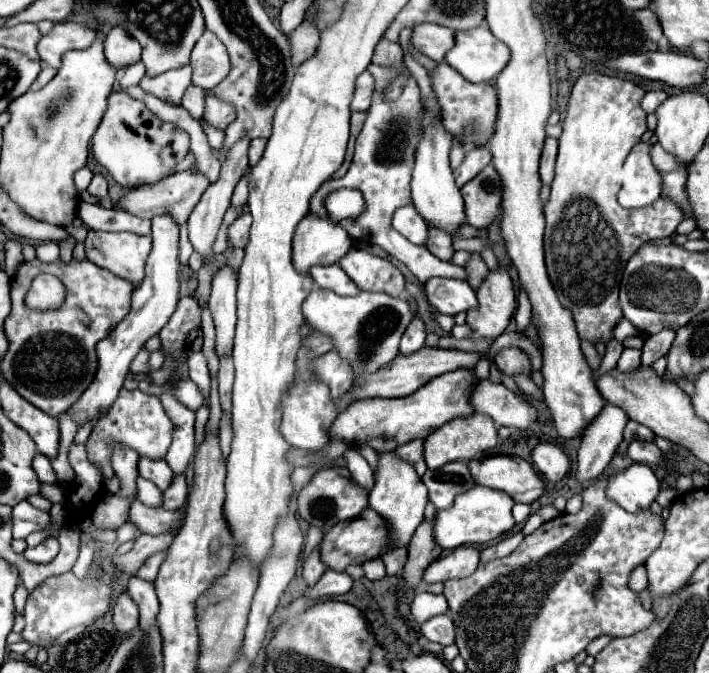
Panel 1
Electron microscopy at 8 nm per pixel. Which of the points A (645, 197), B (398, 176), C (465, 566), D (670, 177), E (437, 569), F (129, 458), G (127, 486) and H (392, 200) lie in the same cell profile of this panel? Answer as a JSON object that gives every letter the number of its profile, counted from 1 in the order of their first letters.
{"A":1,"B":2,"C":3,"D":4,"E":3,"F":5,"G":5,"H":2}

